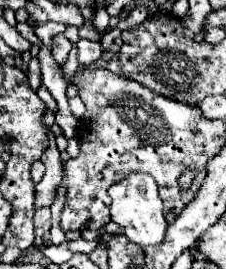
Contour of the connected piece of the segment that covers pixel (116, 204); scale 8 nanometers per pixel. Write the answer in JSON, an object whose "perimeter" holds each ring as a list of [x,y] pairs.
{"perimeter":[[[138,172],[128,174],[124,180],[114,184],[108,190],[108,194],[112,198],[112,206],[110,206],[112,222],[116,222],[122,228],[122,234],[130,242],[138,244],[140,248],[146,248],[146,246],[158,246],[164,240],[168,224],[162,212],[162,200],[158,196],[158,186],[152,180],[152,176],[138,174]]]}

